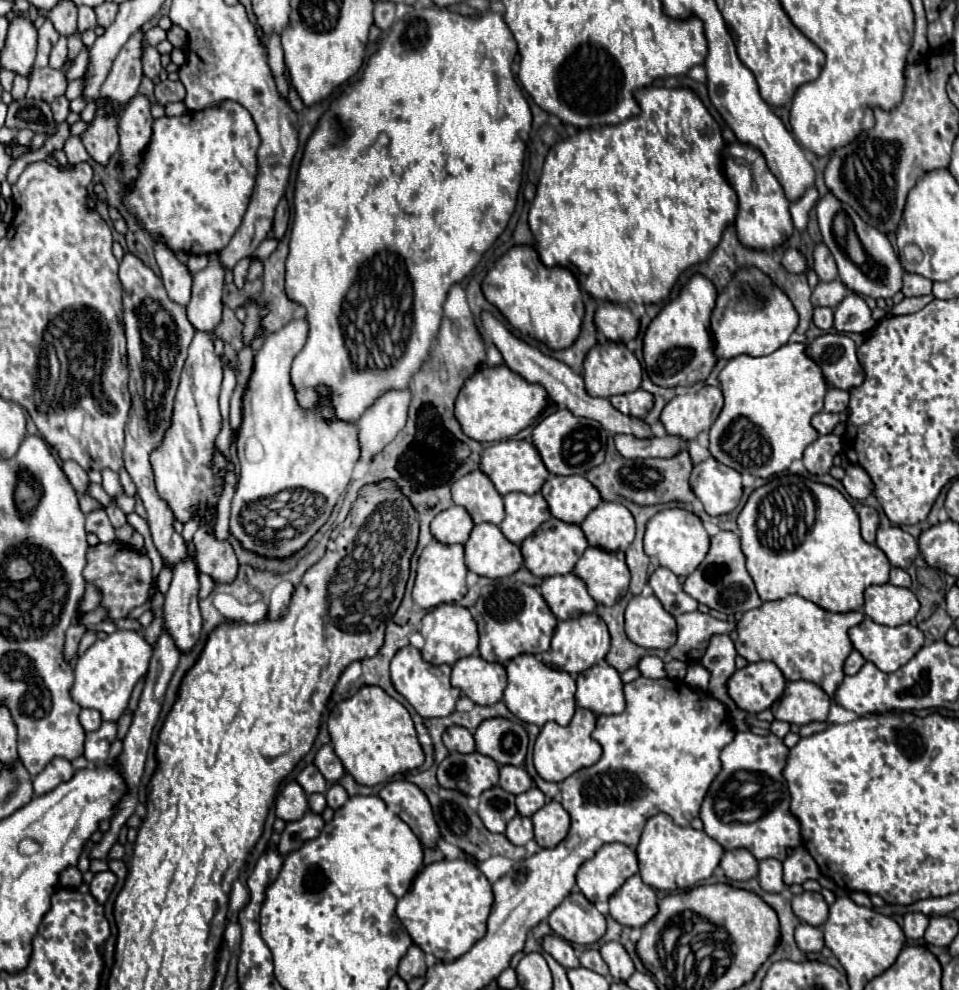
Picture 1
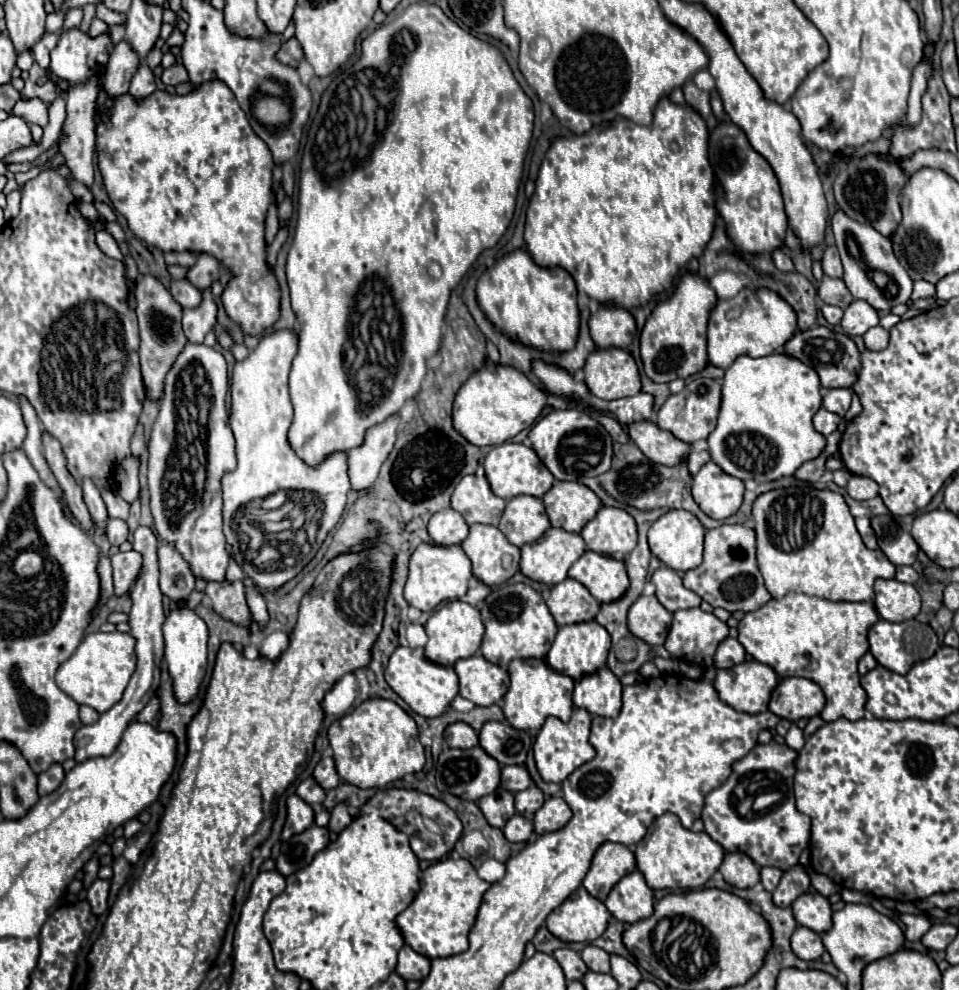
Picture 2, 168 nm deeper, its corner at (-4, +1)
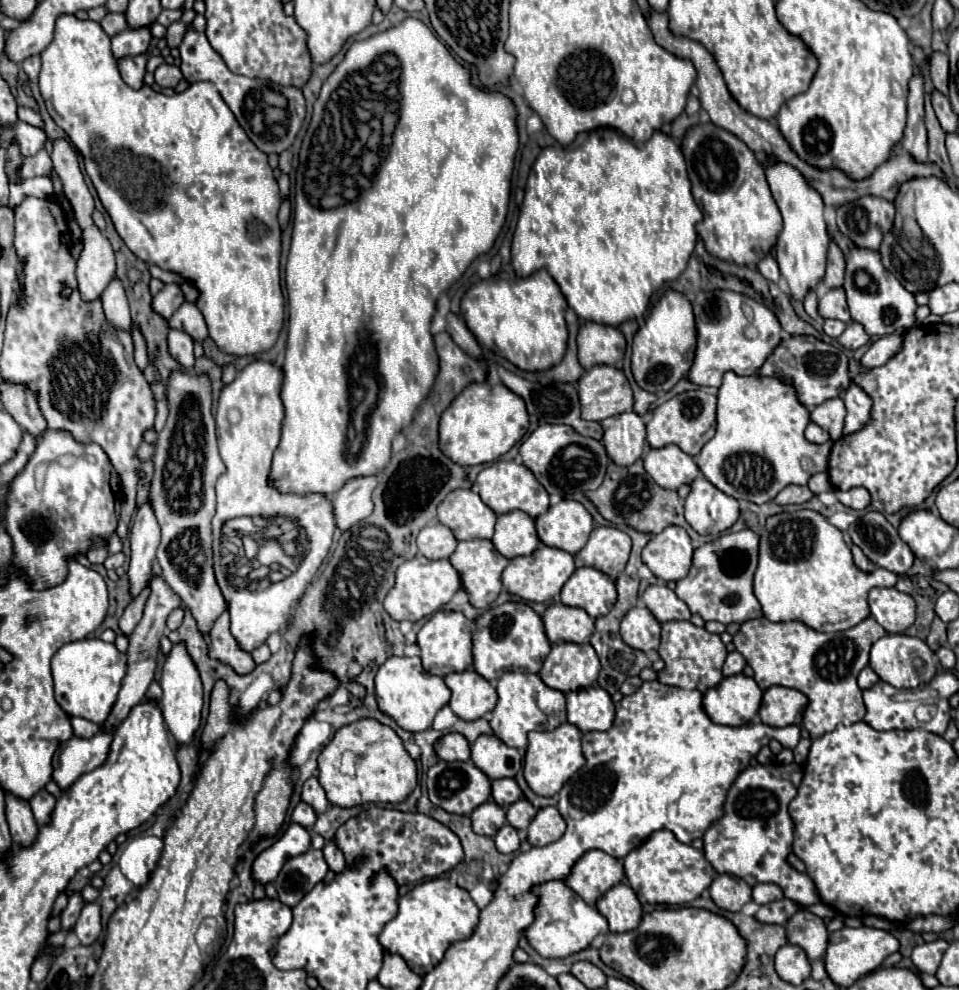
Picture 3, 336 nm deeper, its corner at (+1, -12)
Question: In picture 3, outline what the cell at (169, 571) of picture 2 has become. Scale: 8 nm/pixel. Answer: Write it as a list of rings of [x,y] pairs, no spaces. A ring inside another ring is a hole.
[[[155,577],[151,581],[151,595],[147,599],[147,605],[145,605],[145,611],[143,611],[143,619],[139,621],[139,625],[133,629],[133,633],[129,635],[129,651],[127,651],[127,673],[123,677],[123,685],[121,685],[121,691],[117,695],[117,701],[109,713],[109,717],[105,719],[105,723],[101,725],[101,729],[105,731],[113,731],[121,719],[125,719],[125,715],[129,715],[129,707],[133,707],[133,703],[139,703],[145,693],[147,693],[147,687],[149,683],[153,681],[153,675],[155,675],[155,667],[157,667],[157,655],[159,655],[159,639],[165,635],[165,621],[167,621],[167,615],[175,609],[175,607],[181,607],[181,599],[177,599],[177,595],[171,591],[171,587],[161,579],[161,577]]]

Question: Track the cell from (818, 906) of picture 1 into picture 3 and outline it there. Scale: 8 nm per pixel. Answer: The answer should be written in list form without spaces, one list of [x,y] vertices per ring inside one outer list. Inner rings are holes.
[[[801,909],[787,921],[785,929],[787,929],[787,941],[801,947],[807,953],[809,961],[825,957],[827,929],[821,917],[813,915],[807,909]]]

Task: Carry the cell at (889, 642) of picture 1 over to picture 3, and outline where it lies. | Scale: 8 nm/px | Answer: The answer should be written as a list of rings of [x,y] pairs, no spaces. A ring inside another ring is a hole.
[[[885,635],[871,647],[871,663],[869,667],[879,675],[881,681],[897,687],[897,689],[917,689],[919,685],[927,685],[937,673],[937,659],[929,645],[917,637],[909,635]]]

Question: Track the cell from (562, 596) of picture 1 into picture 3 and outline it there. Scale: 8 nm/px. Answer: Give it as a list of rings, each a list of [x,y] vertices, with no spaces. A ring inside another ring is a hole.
[[[555,603],[545,611],[543,625],[551,643],[587,643],[595,631],[593,619],[583,609],[563,603]]]

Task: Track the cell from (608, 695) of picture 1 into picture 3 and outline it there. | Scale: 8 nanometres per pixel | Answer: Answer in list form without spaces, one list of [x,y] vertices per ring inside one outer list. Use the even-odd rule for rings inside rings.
[[[591,685],[581,691],[567,693],[567,721],[579,731],[607,731],[615,717],[615,705],[611,695]]]

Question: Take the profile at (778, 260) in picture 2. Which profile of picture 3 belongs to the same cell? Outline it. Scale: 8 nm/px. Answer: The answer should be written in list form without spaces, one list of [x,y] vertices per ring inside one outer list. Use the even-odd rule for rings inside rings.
[[[767,255],[767,257],[763,257],[759,263],[757,263],[757,269],[759,269],[759,273],[765,277],[765,279],[769,279],[769,281],[779,281],[779,267],[777,267],[777,261],[771,257],[771,255]]]

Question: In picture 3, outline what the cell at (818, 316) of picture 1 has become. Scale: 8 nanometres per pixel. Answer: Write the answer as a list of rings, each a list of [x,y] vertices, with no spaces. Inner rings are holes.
[[[827,319],[825,321],[825,325],[823,325],[823,329],[825,329],[825,333],[829,335],[829,337],[839,337],[843,331],[845,331],[845,323],[843,321],[837,321],[837,319]]]

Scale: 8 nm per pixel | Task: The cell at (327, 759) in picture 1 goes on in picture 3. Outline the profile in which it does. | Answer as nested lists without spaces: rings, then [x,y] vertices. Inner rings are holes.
[[[311,777],[311,779],[305,781],[303,791],[301,791],[301,801],[305,801],[307,805],[311,805],[317,815],[319,813],[325,813],[327,807],[329,807],[329,801],[325,797],[325,791],[323,791],[323,787],[319,785],[319,781],[315,777]]]

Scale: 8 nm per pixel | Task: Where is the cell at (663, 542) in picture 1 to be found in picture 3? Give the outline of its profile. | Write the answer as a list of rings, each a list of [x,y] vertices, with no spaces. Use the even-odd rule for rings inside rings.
[[[667,527],[653,535],[643,549],[643,563],[663,581],[679,581],[691,567],[691,539],[681,527]]]

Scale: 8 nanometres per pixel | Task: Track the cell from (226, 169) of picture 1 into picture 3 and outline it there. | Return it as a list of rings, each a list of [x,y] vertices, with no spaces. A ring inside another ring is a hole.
[[[59,15],[57,23],[55,23],[55,37],[41,53],[39,91],[43,95],[45,107],[47,107],[49,115],[53,117],[53,121],[67,133],[67,137],[73,141],[73,145],[83,155],[85,171],[87,171],[89,179],[93,181],[93,187],[95,187],[97,195],[99,195],[105,211],[109,213],[117,233],[125,241],[125,245],[139,259],[143,259],[145,263],[153,263],[153,265],[165,269],[165,271],[179,273],[183,279],[187,279],[189,283],[193,283],[197,287],[199,299],[197,299],[195,305],[199,307],[199,311],[203,313],[203,317],[207,321],[209,337],[215,341],[215,345],[223,353],[241,357],[241,355],[257,355],[257,353],[269,351],[275,345],[277,337],[279,337],[279,331],[283,327],[283,317],[285,317],[285,299],[283,299],[281,285],[279,285],[281,227],[277,223],[277,211],[279,211],[281,195],[279,195],[279,187],[277,187],[277,179],[273,175],[273,169],[269,167],[267,155],[261,149],[257,149],[255,143],[247,137],[247,133],[237,123],[235,115],[229,111],[227,103],[223,101],[219,91],[213,87],[213,83],[197,81],[197,83],[191,83],[185,91],[173,93],[173,95],[157,93],[149,85],[133,89],[121,79],[121,75],[117,71],[117,61],[115,61],[115,57],[111,53],[111,37],[101,29],[101,25],[97,21],[91,21],[91,19],[81,21],[75,15]],[[123,149],[129,149],[133,155],[139,155],[139,157],[123,157]],[[253,223],[265,227],[263,235],[259,235],[259,241],[251,241],[251,237],[249,237],[249,227]]]

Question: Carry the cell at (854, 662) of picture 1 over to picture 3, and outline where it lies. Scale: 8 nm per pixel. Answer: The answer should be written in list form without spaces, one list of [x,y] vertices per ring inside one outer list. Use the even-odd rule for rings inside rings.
[[[865,667],[865,669],[859,673],[859,687],[861,687],[861,689],[867,689],[867,687],[875,685],[877,681],[879,681],[879,677],[877,677],[877,673],[875,673],[871,667]]]

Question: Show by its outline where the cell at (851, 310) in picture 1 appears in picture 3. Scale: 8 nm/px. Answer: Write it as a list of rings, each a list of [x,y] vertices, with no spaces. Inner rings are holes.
[[[849,323],[847,329],[843,331],[843,335],[837,339],[845,349],[859,349],[863,345],[869,343],[869,335],[865,333],[865,329],[859,323]]]

